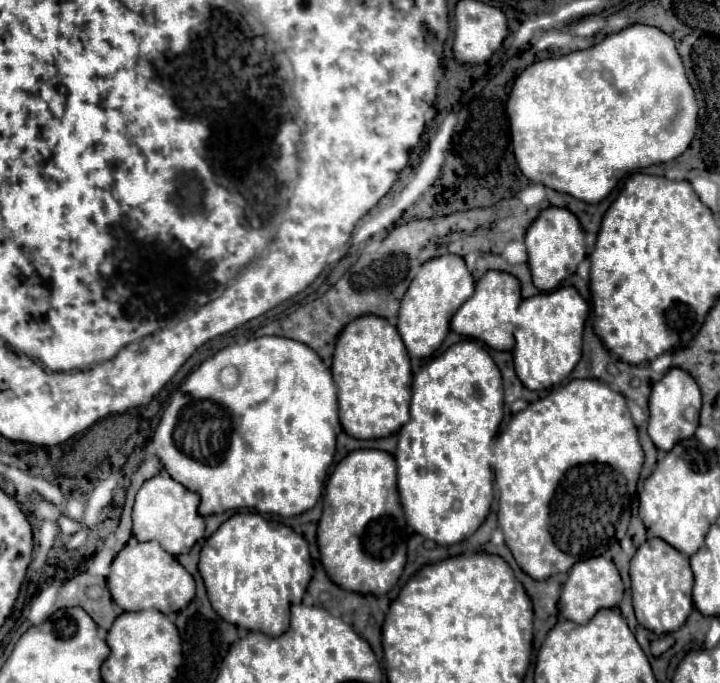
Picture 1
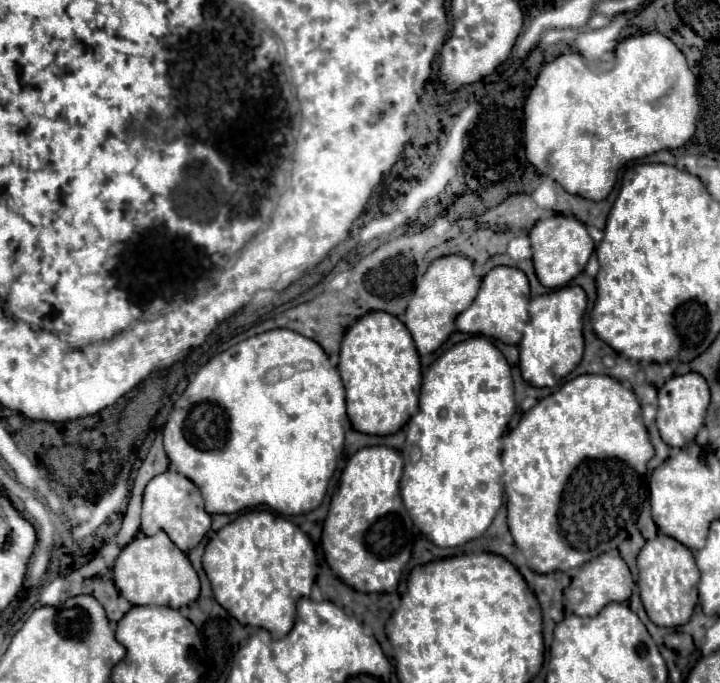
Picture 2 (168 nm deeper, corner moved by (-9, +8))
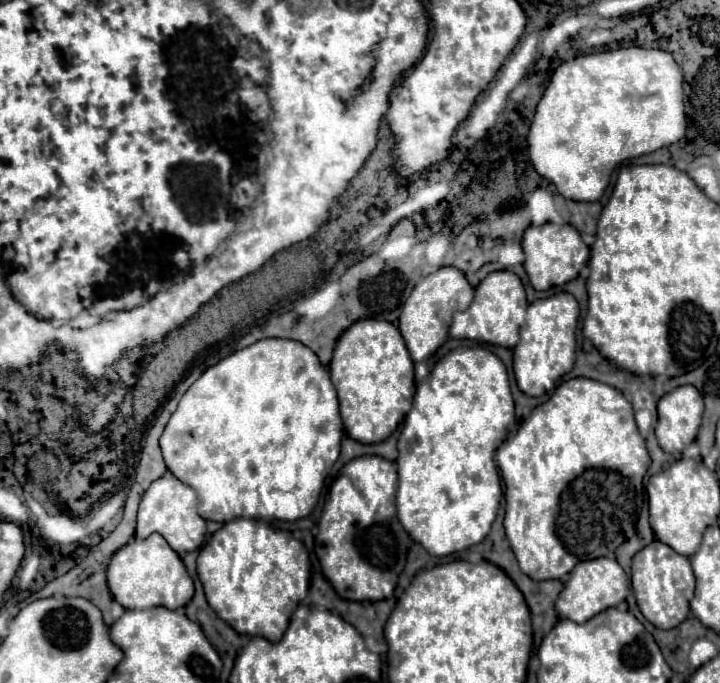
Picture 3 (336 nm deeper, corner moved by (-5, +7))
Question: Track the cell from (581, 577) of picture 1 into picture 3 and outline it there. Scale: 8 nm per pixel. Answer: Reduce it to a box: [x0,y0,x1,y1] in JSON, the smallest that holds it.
[556,557,630,623]

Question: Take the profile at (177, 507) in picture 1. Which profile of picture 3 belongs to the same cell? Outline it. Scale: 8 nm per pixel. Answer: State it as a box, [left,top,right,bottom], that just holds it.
[136,471,206,555]

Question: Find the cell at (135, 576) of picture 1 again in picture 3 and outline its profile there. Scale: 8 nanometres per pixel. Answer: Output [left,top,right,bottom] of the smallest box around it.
[108,533,194,609]

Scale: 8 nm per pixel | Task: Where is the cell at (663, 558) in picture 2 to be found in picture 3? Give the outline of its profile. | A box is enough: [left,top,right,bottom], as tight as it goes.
[632,541,694,629]

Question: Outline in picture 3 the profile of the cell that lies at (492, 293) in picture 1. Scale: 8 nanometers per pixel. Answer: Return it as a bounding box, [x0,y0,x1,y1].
[450,271,528,366]

